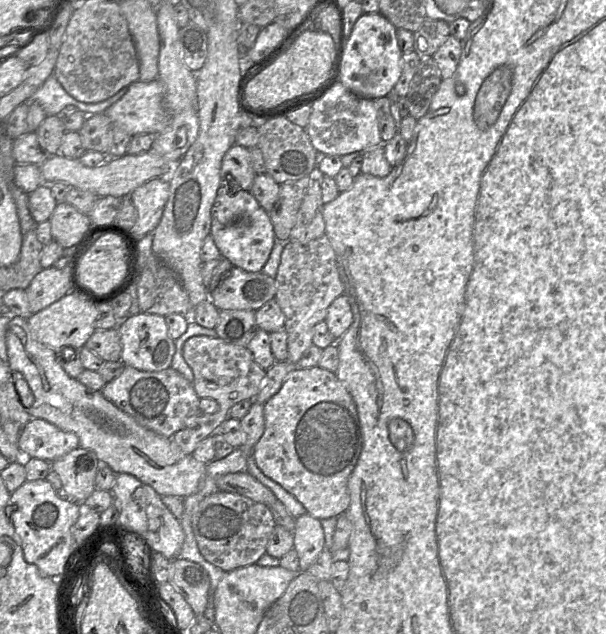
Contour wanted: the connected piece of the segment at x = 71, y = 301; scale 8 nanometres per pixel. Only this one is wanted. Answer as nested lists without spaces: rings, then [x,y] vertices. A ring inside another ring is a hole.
[[[69,291],[63,298],[38,313],[32,314],[27,323],[34,339],[59,352],[66,347],[81,349],[95,332],[97,307],[81,296]]]

